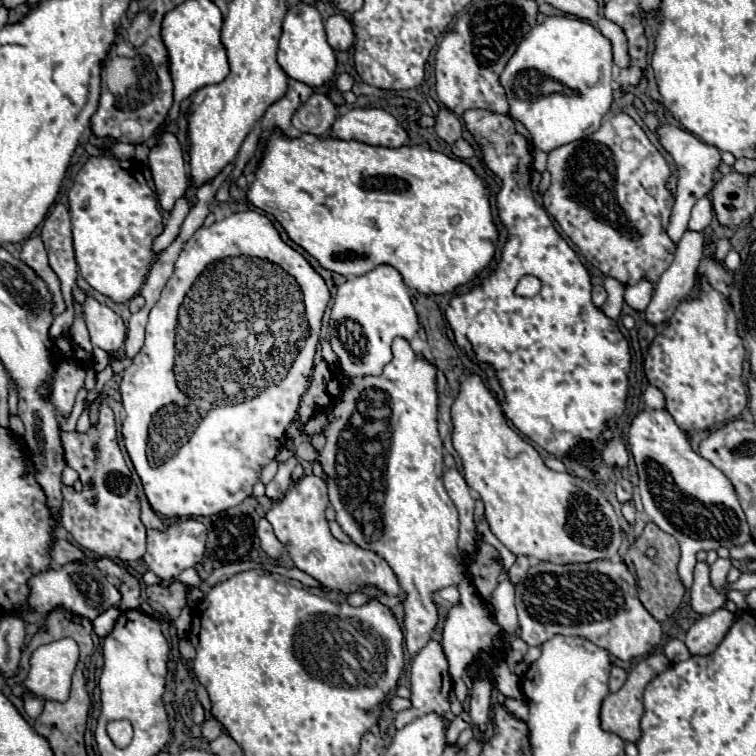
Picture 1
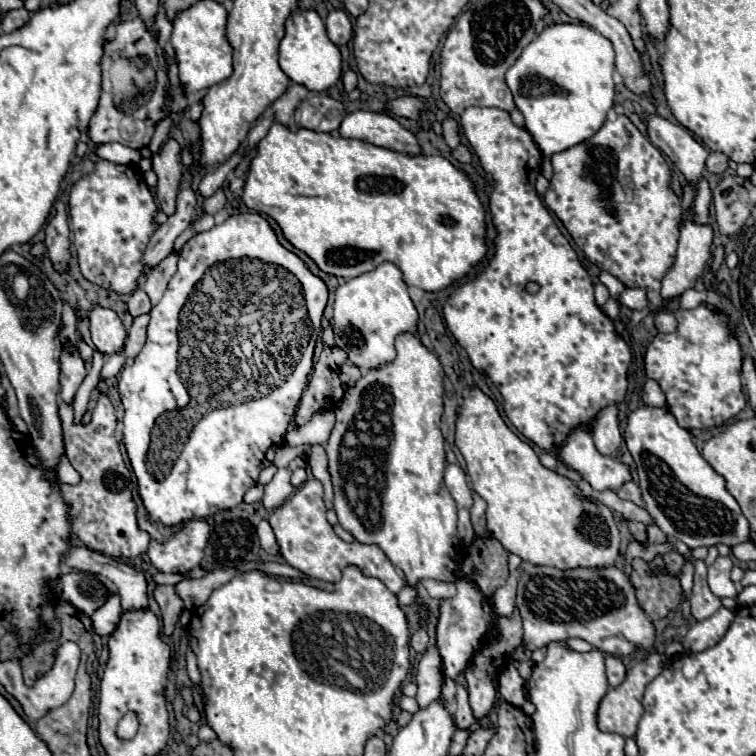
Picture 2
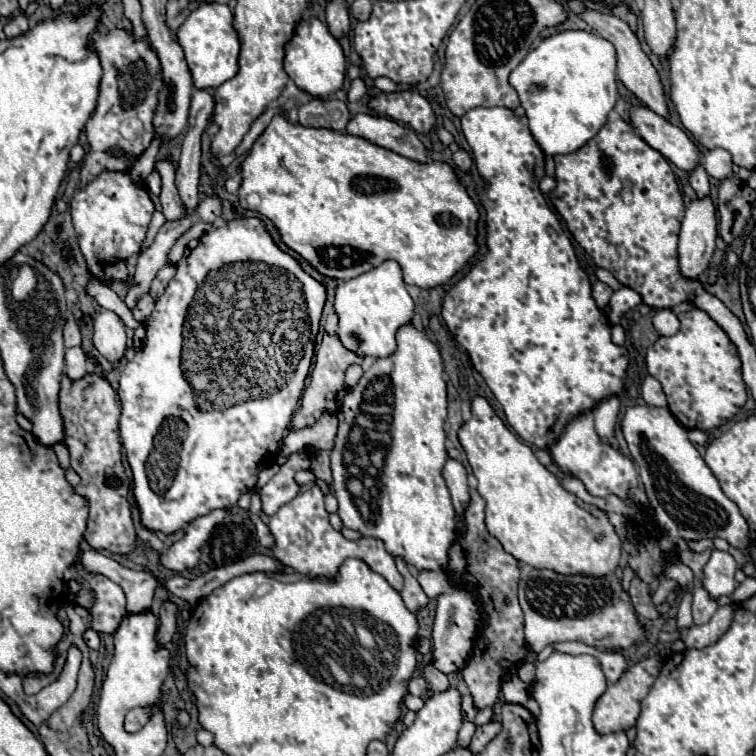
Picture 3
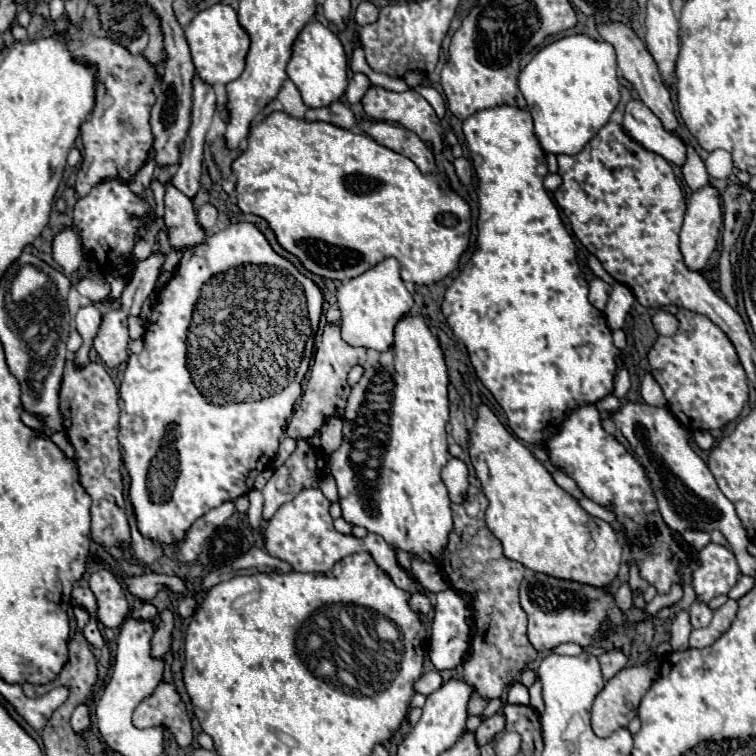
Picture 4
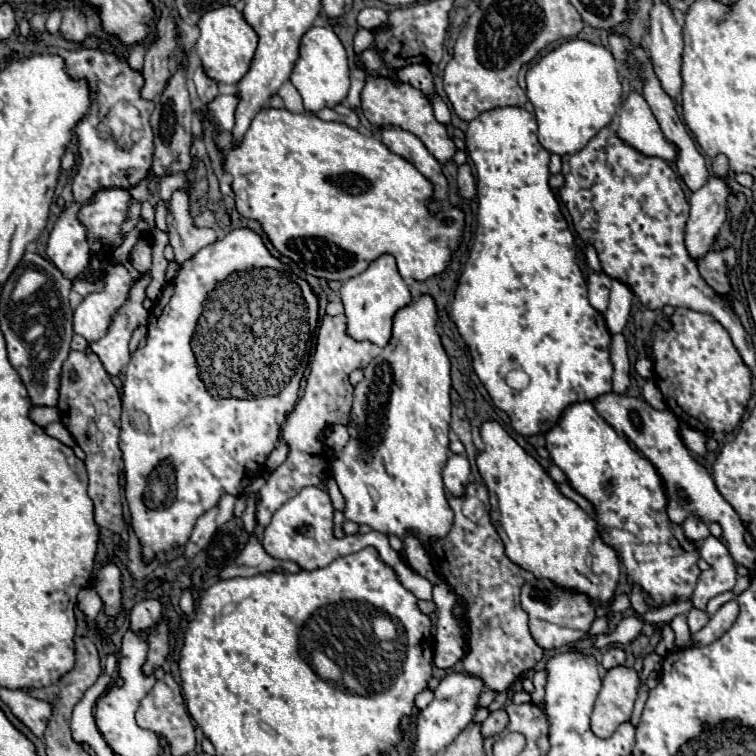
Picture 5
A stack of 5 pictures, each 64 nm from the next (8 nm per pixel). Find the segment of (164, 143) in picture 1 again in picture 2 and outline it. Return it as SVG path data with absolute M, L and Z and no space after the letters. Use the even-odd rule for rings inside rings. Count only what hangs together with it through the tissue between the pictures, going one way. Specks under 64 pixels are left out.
M166 140L162 148L152 154L152 170L158 176L156 196L160 200L160 208L170 216L176 210L176 194L182 182L182 158L180 158L180 144L176 140Z

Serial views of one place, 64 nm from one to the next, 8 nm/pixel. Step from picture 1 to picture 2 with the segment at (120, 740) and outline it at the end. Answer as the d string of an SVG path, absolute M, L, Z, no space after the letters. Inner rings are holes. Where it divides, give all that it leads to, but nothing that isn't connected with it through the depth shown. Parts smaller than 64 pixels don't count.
M128 712L128 716L124 716L124 718L118 722L118 726L116 726L116 736L118 736L120 740L130 740L130 738L136 734L136 728L138 728L136 716L132 716L132 714Z

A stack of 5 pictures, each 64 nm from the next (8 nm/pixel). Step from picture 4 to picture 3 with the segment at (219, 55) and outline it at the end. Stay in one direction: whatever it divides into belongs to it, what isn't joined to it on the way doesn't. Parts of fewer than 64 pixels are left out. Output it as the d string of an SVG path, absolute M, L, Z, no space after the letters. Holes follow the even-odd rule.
M208 2L192 10L182 22L182 26L176 30L176 40L184 50L194 88L198 90L216 88L224 80L230 80L232 76L236 76L240 42L238 42L236 30L232 28L232 12L226 4Z

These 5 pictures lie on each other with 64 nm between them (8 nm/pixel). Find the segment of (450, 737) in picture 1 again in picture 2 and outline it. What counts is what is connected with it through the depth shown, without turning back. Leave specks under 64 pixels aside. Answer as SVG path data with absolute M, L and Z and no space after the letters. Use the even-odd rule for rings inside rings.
M458 678L456 680L456 690L458 690L458 696L456 696L456 712L454 712L454 726L458 730L464 730L464 728L470 728L476 720L472 716L472 710L470 710L470 704L468 704L468 690L464 686L464 682Z

